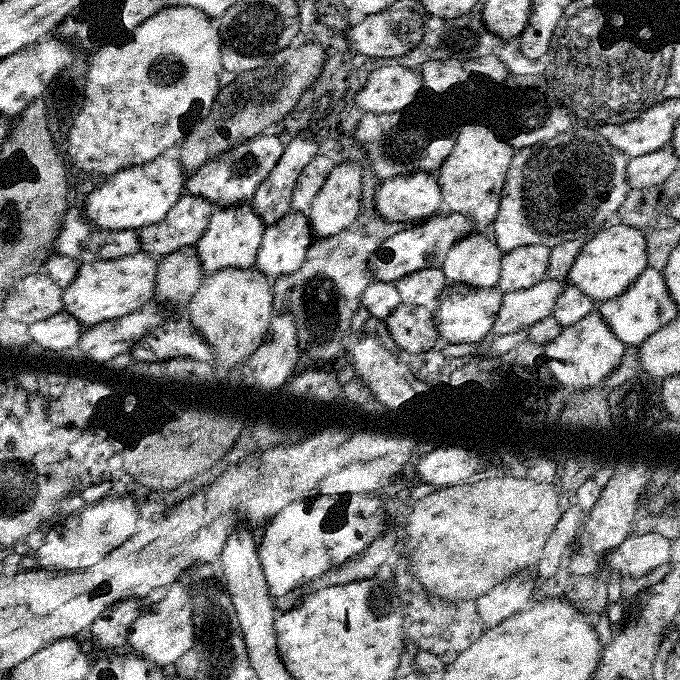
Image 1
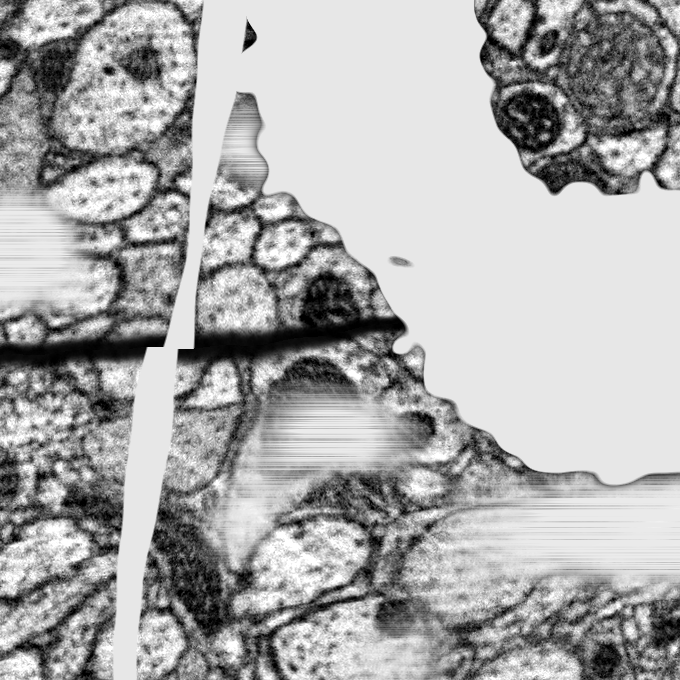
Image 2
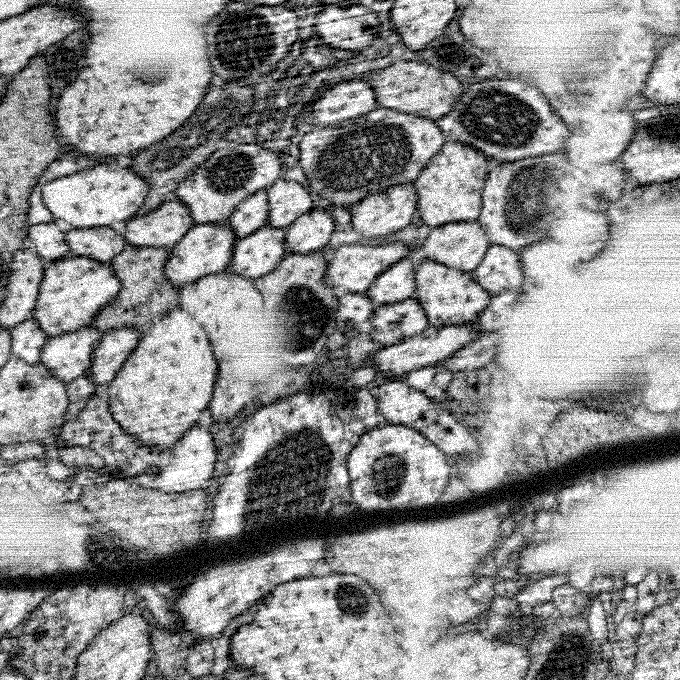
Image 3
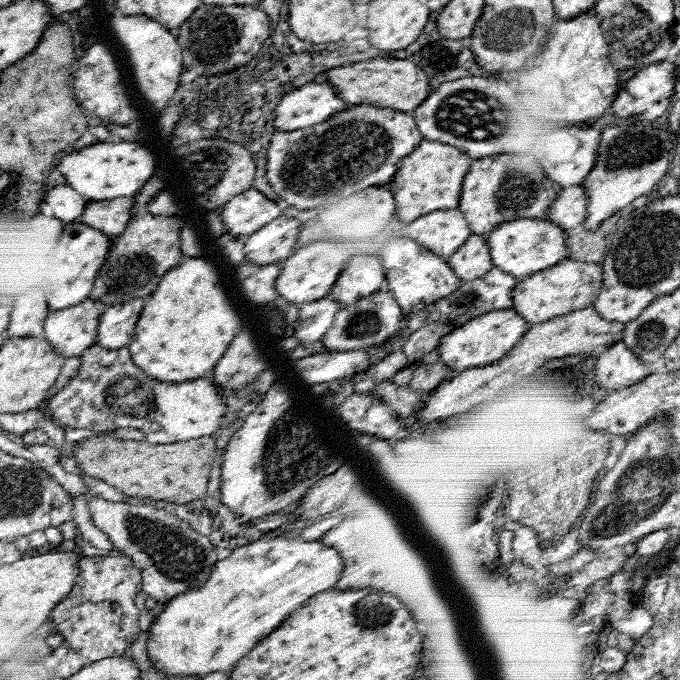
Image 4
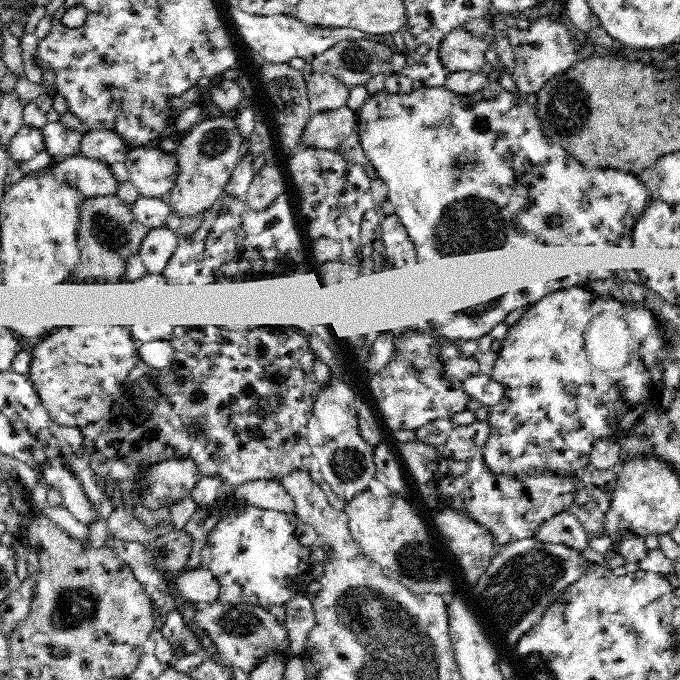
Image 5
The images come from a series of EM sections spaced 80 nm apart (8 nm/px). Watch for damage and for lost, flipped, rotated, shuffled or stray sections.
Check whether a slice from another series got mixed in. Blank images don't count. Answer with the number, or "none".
5

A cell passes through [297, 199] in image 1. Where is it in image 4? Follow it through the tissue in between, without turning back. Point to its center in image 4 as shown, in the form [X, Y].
[249, 211]

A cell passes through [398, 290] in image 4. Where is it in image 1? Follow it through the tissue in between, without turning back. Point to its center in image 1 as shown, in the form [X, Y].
[464, 314]

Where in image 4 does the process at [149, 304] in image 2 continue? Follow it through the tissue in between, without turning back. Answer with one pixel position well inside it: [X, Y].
[150, 248]

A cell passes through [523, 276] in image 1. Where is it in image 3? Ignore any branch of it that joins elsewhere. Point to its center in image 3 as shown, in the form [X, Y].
[502, 272]

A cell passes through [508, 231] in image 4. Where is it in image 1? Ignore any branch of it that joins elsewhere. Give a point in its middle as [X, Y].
[612, 263]

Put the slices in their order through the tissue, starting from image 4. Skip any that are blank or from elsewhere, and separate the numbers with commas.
4, 3, 2, 1

